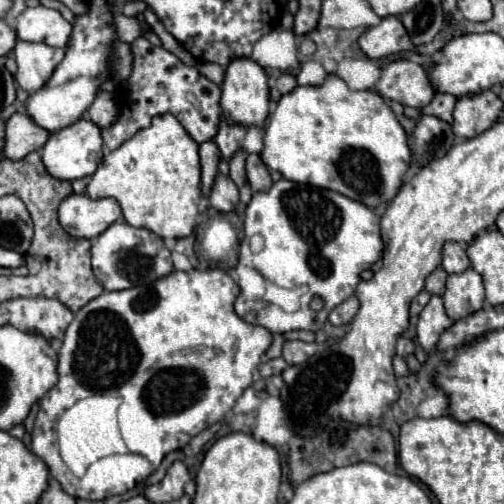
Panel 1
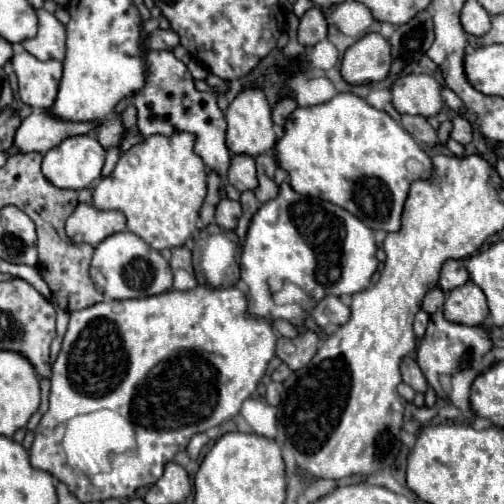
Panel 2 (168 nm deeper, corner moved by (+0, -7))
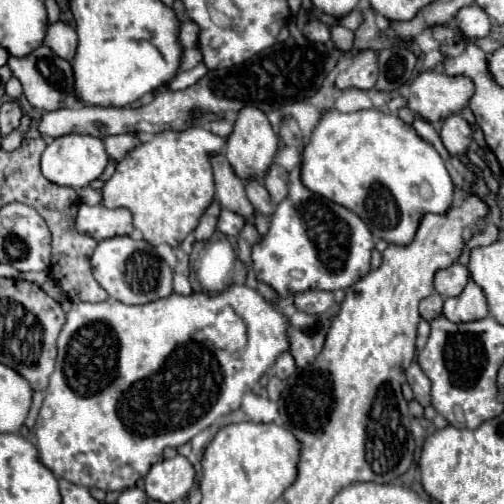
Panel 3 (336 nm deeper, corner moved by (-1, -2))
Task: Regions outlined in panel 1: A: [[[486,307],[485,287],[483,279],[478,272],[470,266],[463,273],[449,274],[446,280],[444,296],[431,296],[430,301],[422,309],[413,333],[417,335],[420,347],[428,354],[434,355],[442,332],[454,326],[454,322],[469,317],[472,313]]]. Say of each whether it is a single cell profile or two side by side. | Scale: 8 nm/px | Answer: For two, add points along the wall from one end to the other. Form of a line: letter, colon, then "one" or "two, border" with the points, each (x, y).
A: two, border (441, 296), (445, 312), (455, 321)

